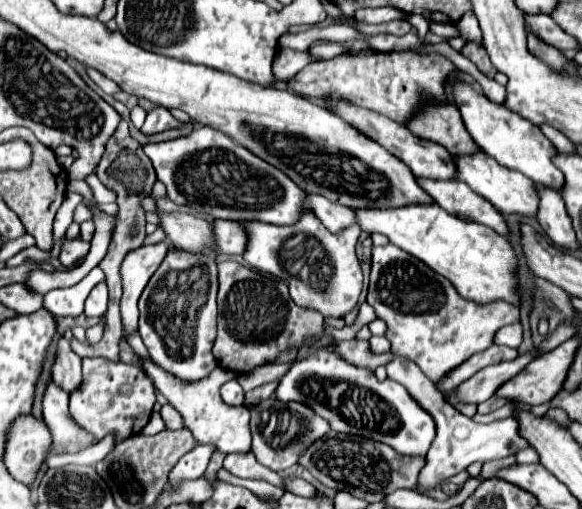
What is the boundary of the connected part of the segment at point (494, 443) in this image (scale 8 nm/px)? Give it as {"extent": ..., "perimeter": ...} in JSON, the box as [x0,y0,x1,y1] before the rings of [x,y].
{"extent":[387,357,527,489],"perimeter":[[[395,357],[391,361],[391,365],[387,365],[387,375],[389,375],[389,379],[401,383],[409,391],[409,395],[415,397],[415,401],[427,413],[431,413],[431,417],[435,421],[437,433],[435,433],[435,439],[431,443],[431,449],[427,451],[427,465],[419,473],[419,487],[427,489],[427,487],[433,487],[433,485],[441,485],[443,481],[447,481],[455,473],[467,469],[475,461],[485,463],[485,461],[491,461],[491,459],[503,459],[507,455],[515,455],[517,449],[527,447],[527,443],[519,437],[517,421],[513,417],[493,421],[489,425],[475,423],[473,419],[455,411],[447,401],[443,401],[443,395],[439,393],[435,383],[429,381],[413,361],[409,363],[407,359]]]}

